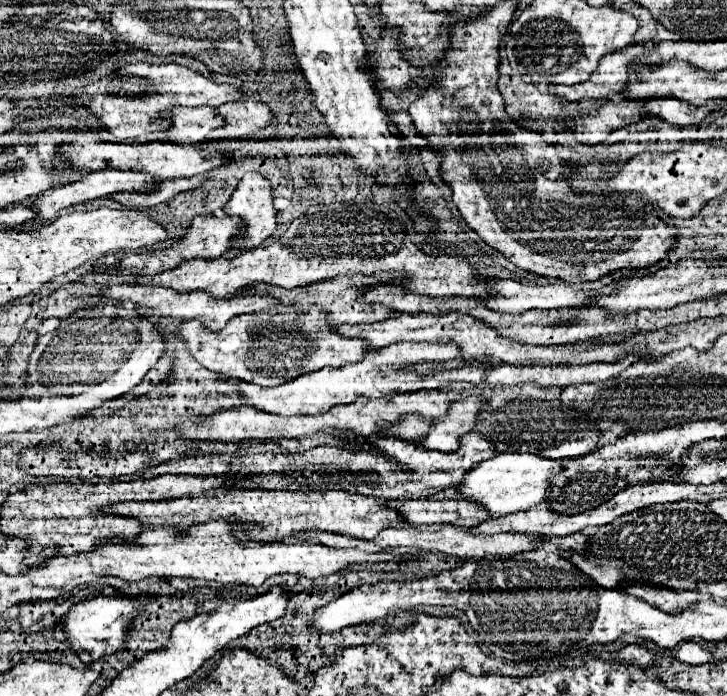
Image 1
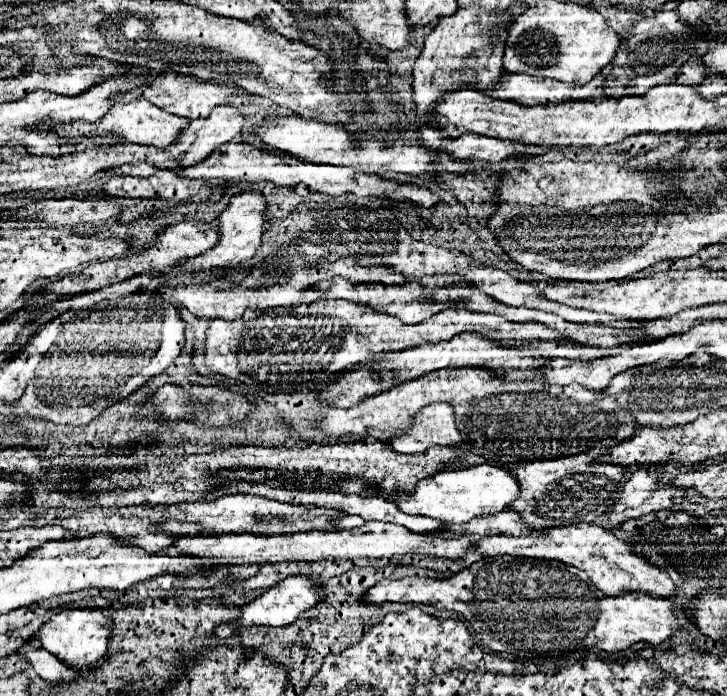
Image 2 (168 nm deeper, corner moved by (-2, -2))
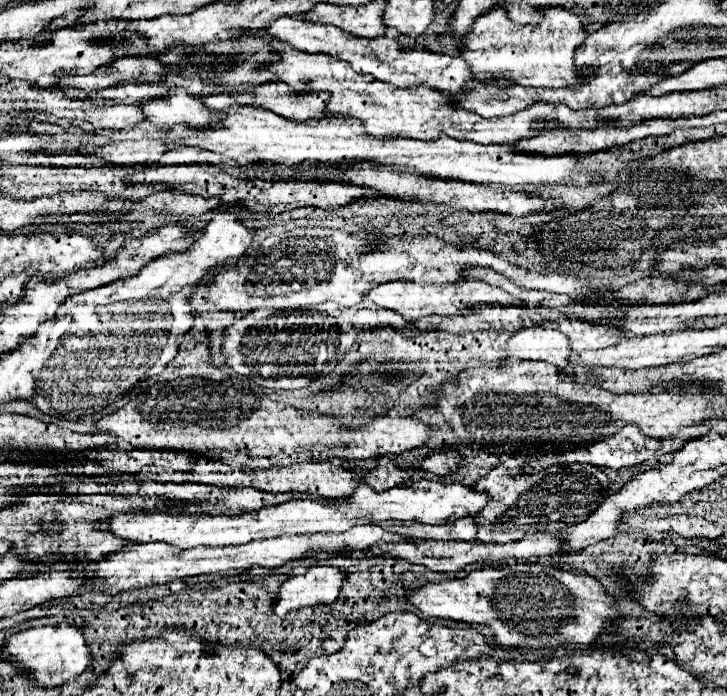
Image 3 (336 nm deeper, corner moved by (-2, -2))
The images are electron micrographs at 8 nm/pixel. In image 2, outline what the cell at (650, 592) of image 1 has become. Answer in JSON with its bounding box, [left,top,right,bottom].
[474,525,676,597]

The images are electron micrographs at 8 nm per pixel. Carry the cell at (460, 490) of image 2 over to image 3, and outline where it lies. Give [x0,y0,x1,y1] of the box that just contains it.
[96,481,490,547]

